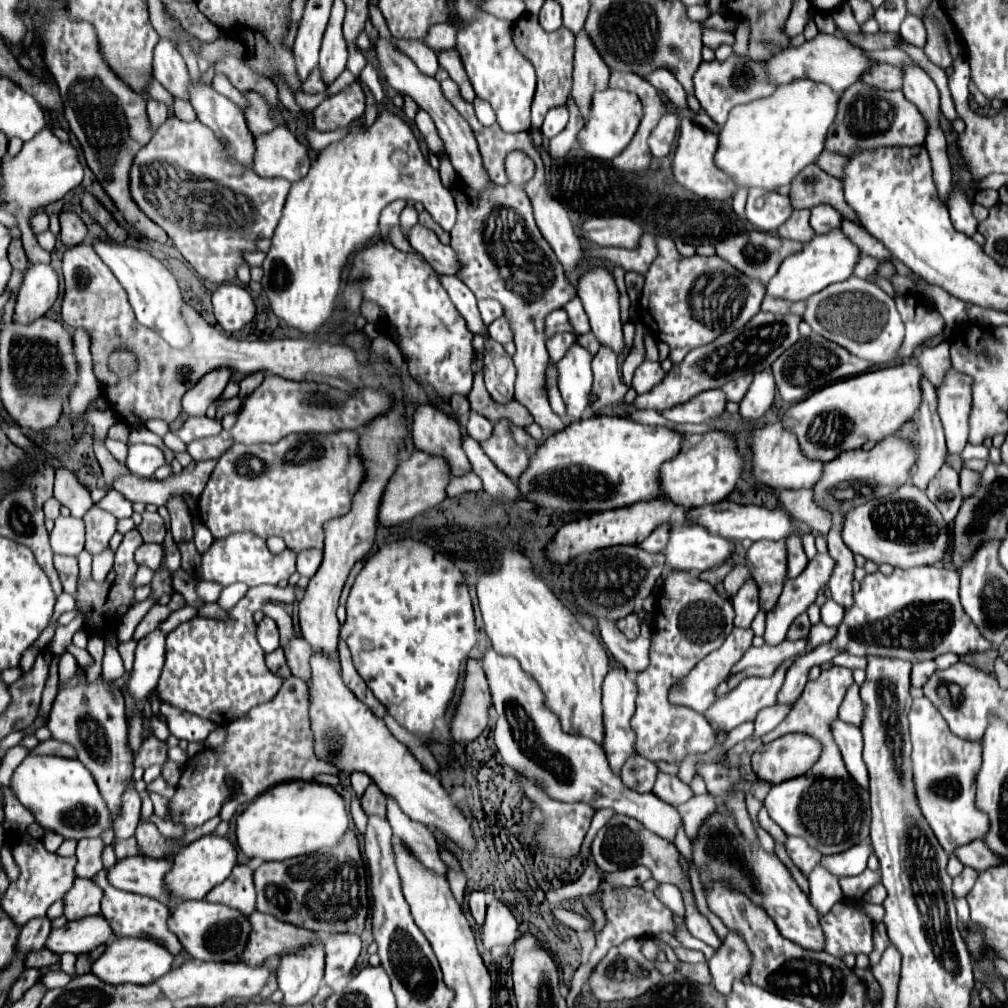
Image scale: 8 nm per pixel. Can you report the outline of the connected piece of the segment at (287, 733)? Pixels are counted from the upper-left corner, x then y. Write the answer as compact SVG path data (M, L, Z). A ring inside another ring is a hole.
M290 676L284 680L280 692L274 700L252 708L246 716L228 724L228 740L222 750L206 750L196 756L192 766L194 784L180 784L180 794L174 794L168 802L168 814L164 820L182 824L184 834L202 826L206 820L218 816L224 802L230 798L240 804L250 804L262 792L272 788L274 784L282 784L288 780L312 780L318 772L338 774L334 766L316 758L312 750L312 730L308 718L308 692L306 682Z

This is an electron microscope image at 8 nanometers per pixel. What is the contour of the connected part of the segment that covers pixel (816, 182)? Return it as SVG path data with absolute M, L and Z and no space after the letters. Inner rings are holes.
M816 164L806 166L802 172L798 172L798 176L794 176L790 182L788 198L792 208L814 208L818 204L830 204L846 218L858 222L850 206L844 202L840 180L828 176Z

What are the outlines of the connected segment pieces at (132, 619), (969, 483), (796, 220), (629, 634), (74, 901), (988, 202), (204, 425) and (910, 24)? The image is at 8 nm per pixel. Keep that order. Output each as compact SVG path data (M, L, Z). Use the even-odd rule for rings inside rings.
M148 598L148 600L144 600L144 602L140 602L140 604L128 608L128 612L126 612L124 618L120 620L120 626L118 626L118 632L116 632L116 640L118 640L118 644L124 644L124 642L132 640L134 628L136 628L138 622L142 620L142 616L152 608L152 604L154 604L154 600Z
M962 468L962 472L960 472L960 486L962 486L962 494L964 494L964 498L970 496L970 494L974 492L976 484L978 484L978 472L964 470L964 468Z
M794 210L792 216L778 228L778 236L806 244L814 236L812 226L808 224L808 216L810 210Z
M630 614L630 616L622 618L622 620L618 620L616 624L618 624L620 632L622 632L628 640L636 640L636 638L638 638L638 634L640 634L640 624L638 624L636 614Z
M76 878L74 886L64 896L64 916L66 920L78 920L84 916L100 914L102 890L94 886L92 880Z
M993 189L980 190L976 192L974 201L986 208L991 208L999 202L998 191Z
M200 416L200 418L188 418L188 420L176 430L176 436L178 436L184 444L190 444L190 442L196 440L196 438L214 436L214 434L220 434L220 432L222 432L222 424L220 424L218 418Z
M910 14L906 16L906 20L900 26L900 34L902 34L902 38L906 42L910 42L910 44L914 44L918 48L922 48L924 42L926 42L926 30L924 30L922 20L916 18L916 16L910 16Z

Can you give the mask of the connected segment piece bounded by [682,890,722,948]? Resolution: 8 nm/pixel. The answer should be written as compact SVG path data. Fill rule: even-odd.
M682 890L682 898L684 898L684 904L686 904L686 914L684 914L684 918L686 918L686 926L688 926L690 934L696 936L698 940L710 944L712 948L718 948L722 942L720 942L720 938L716 936L716 932L712 930L710 922L698 912L694 892L692 892L692 890Z

